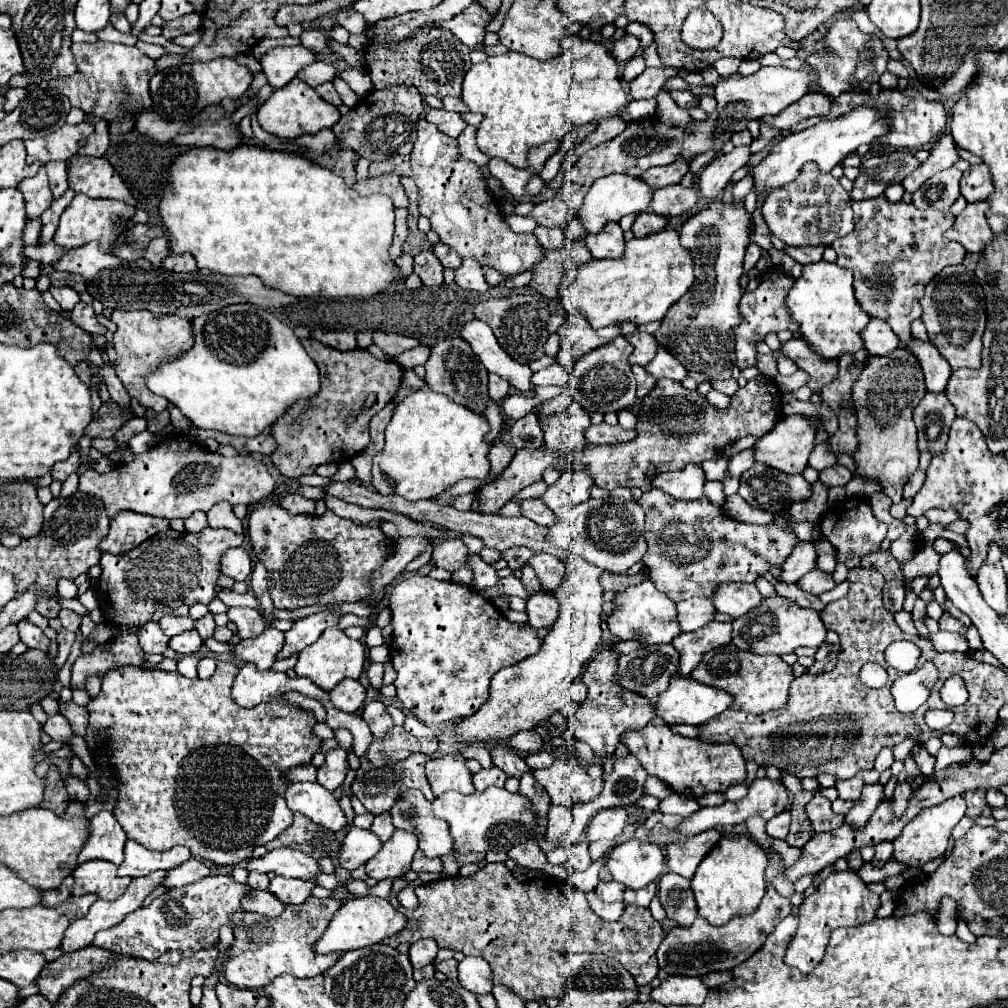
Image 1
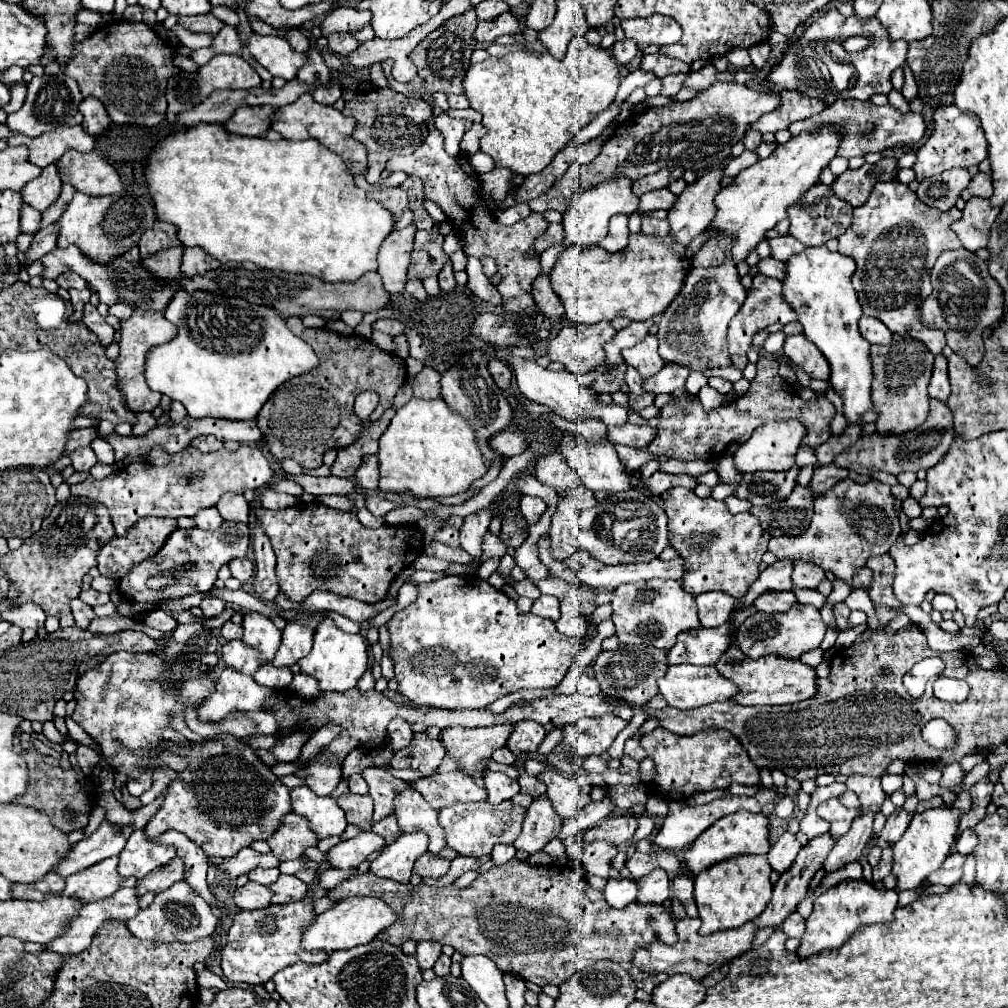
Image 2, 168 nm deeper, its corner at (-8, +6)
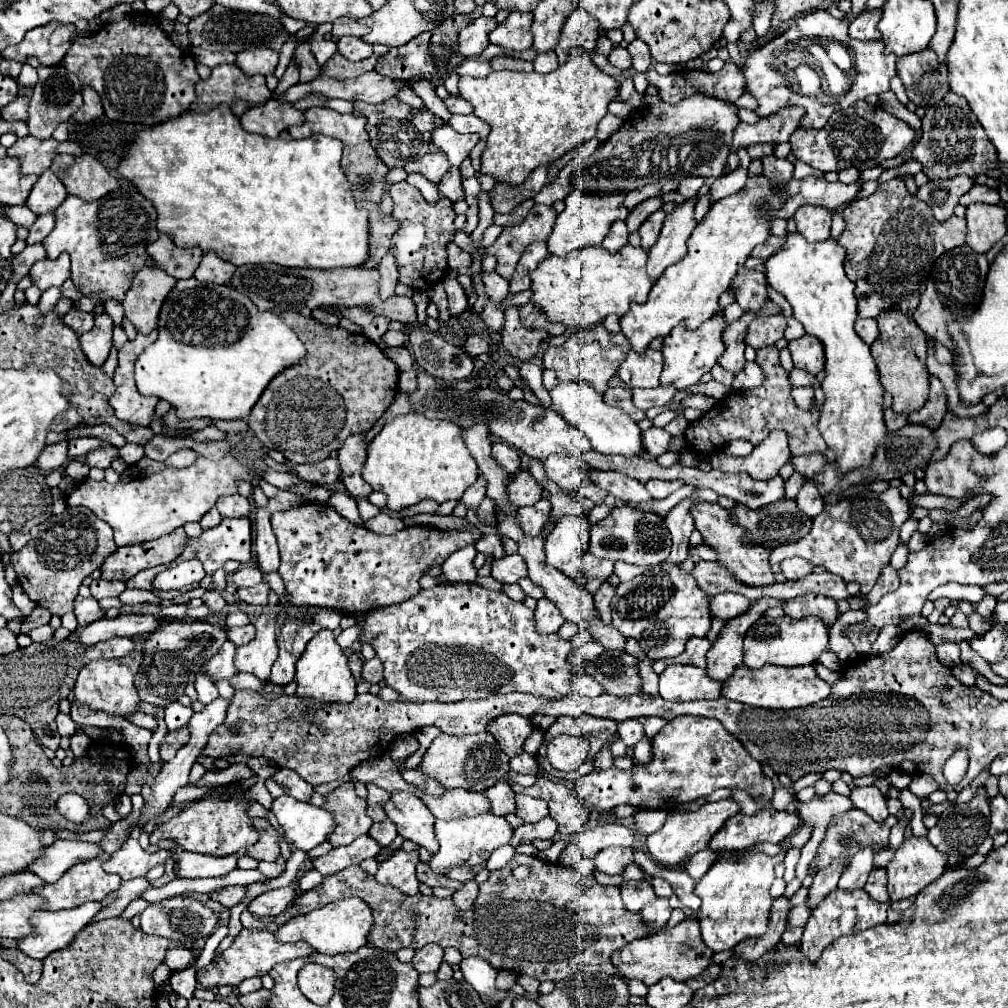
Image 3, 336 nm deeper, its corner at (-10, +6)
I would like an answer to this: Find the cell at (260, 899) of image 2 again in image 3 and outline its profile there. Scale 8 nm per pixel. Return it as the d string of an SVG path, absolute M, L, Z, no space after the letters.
M237 885L237 887L227 887L221 891L213 891L209 897L213 901L219 901L221 905L225 905L227 909L233 909L235 905L239 905L245 897L247 897L247 885Z

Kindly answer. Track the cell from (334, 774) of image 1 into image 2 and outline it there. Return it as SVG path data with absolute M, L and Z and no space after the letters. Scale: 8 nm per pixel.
M325 757L305 769L295 771L297 777L305 779L305 785L315 793L315 795L329 795L337 783L341 781L341 765L331 765Z

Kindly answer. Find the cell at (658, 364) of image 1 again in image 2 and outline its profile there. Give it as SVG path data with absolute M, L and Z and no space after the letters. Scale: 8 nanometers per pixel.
M665 365L655 377L649 377L647 381L643 381L643 389L653 395L679 393L689 373L691 373L689 369L681 369L679 365Z

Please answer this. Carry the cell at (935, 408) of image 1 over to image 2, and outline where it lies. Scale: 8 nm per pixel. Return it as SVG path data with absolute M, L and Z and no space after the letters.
M931 399L931 411L923 425L919 425L917 429L907 431L903 435L887 433L887 435L879 437L879 433L873 433L873 435L861 437L851 447L847 447L841 455L835 457L835 465L847 467L847 469L855 469L855 465L857 467L873 465L875 471L885 471L885 473L893 473L893 475L899 475L903 471L917 473L919 469L929 469L929 467L937 465L943 459L943 453L947 453L953 439L955 439L955 431L951 425L951 409L945 403Z

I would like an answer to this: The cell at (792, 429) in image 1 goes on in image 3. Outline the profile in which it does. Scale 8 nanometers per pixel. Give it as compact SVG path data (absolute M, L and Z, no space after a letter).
M775 429L761 441L761 445L755 445L755 449L745 457L731 457L725 453L715 453L711 457L711 467L717 471L745 471L755 479L773 479L779 469L789 461L789 435L785 431Z

